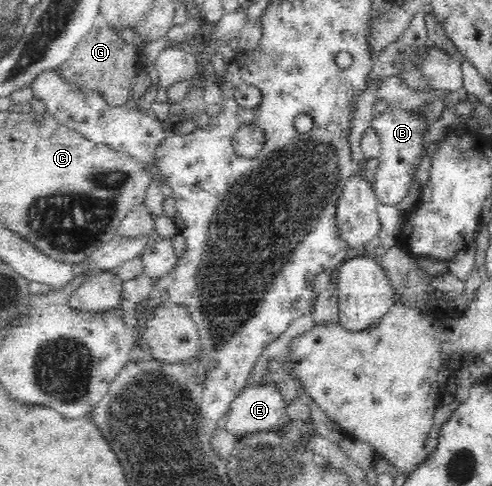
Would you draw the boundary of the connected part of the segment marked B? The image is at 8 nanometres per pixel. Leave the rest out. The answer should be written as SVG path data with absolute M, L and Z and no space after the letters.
M388 106L381 113L373 112L371 127L381 142L379 167L373 183L377 200L384 205L397 206L408 194L414 172L419 166L423 152L423 137L429 124L411 111Z

